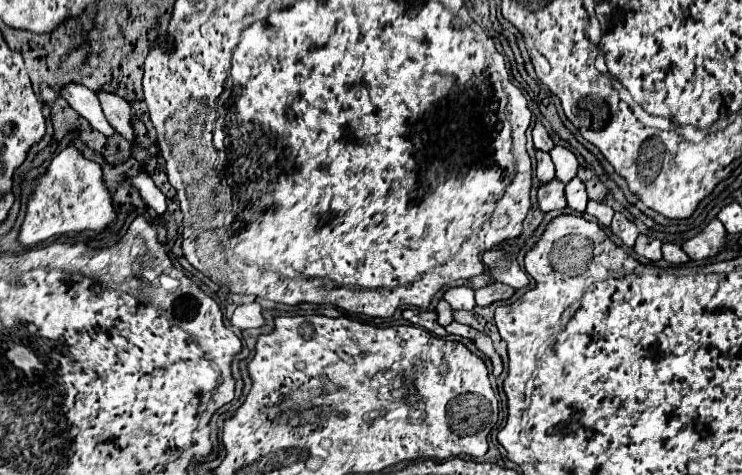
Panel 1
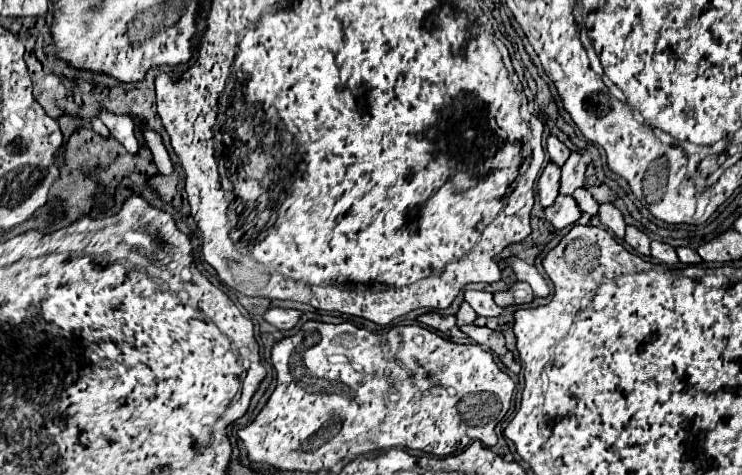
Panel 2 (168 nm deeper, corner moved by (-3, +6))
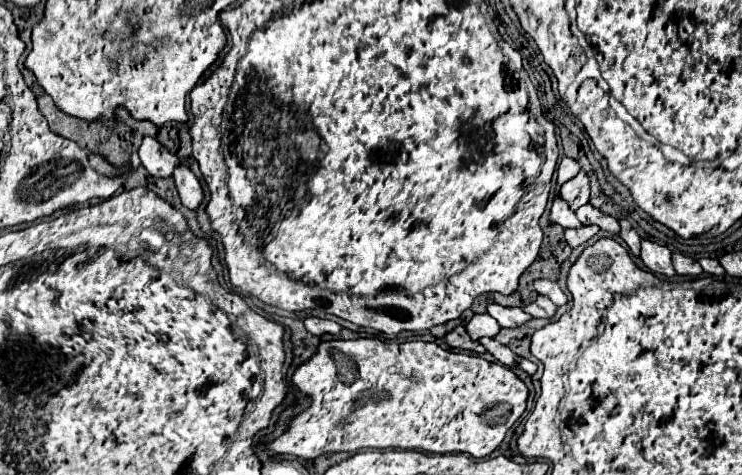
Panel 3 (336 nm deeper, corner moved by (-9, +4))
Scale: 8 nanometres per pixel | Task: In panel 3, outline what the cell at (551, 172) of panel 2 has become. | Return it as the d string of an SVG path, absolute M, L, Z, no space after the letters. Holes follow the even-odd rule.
M555 197L555 201L553 201L551 221L561 225L561 227L565 227L565 229L579 229L579 227L583 227L583 223L575 217L575 213L569 209L569 205L565 205L565 201L561 201L559 197Z

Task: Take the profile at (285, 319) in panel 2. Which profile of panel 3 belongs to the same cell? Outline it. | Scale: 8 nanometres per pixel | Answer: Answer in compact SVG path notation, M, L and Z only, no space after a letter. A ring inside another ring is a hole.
M307 317L305 319L305 327L309 333L313 335L323 335L323 333L331 333L331 335L339 335L343 331L343 327L335 321L327 321L327 319L319 319L319 317Z

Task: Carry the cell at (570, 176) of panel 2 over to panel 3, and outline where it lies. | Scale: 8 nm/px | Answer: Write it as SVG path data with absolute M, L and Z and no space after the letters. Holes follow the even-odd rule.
M581 171L577 177L573 177L571 181L567 181L565 185L561 185L559 189L559 197L569 205L569 209L579 209L581 205L589 203L589 179L587 175Z

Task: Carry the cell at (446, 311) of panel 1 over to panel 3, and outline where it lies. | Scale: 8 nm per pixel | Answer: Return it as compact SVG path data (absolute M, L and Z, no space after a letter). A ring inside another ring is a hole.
M475 315L469 323L467 323L467 333L473 341L479 341L481 337L495 337L499 333L499 325L491 315Z

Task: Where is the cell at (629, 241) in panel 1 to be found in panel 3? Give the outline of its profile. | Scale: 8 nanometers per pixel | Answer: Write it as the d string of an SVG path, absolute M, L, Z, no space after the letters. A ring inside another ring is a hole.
M643 241L641 243L641 261L655 275L665 275L669 279L675 277L675 269L671 265L671 251L663 245Z

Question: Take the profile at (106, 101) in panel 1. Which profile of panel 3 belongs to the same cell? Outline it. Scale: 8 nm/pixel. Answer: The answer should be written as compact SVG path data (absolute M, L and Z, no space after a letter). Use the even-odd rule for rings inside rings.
M181 165L181 167L175 169L173 179L175 179L175 185L177 185L177 191L179 191L179 195L181 195L183 205L185 205L187 209L195 211L195 209L201 205L201 201L203 201L203 189L201 189L199 179L197 179L197 177L191 173L191 169L185 167L185 165Z

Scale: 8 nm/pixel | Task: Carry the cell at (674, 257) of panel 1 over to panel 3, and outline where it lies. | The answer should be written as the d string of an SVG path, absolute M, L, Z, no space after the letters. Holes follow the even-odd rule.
M699 259L699 265L701 265L703 271L709 273L709 275L717 275L717 277L725 275L725 269L721 267L721 263L719 263L717 259Z

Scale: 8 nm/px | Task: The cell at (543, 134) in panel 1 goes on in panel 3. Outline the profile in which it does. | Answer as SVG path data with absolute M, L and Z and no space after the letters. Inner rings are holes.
M563 157L561 165L559 165L559 171L557 171L557 183L563 185L563 183L571 181L579 171L581 171L581 167L579 167L577 161L573 161L569 157Z

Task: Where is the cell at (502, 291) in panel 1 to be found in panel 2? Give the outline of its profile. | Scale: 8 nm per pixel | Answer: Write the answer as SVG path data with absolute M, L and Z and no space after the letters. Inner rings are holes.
M513 283L509 289L505 291L497 291L493 293L493 299L499 307L507 307L507 305L523 305L523 303L529 303L533 301L533 291L527 283Z

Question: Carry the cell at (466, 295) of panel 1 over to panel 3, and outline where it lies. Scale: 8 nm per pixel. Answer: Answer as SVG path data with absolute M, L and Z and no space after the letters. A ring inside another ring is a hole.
M491 303L487 307L487 313L501 325L501 327L519 327L523 325L523 321L529 321L533 317L529 317L523 309L519 307L501 307L497 303Z

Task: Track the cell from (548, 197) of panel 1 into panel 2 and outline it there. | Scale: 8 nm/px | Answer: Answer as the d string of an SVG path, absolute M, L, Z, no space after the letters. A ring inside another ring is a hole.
M557 195L555 203L545 211L545 217L557 227L557 229L563 229L571 223L575 223L579 217L581 217L581 211L577 207L577 201L573 197L563 197L563 195Z

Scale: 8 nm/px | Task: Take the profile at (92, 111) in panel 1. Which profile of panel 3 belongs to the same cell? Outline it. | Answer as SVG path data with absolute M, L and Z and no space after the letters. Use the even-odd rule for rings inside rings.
M145 137L139 149L139 157L143 167L153 175L153 177L173 177L173 169L181 165L181 161L165 149L159 141L153 137Z

